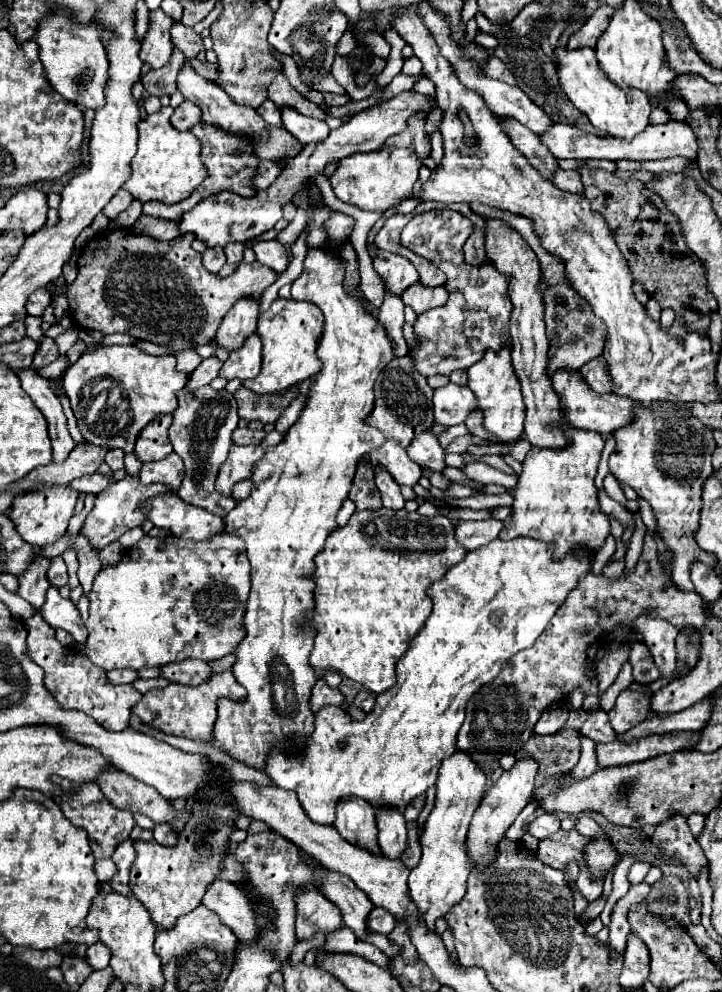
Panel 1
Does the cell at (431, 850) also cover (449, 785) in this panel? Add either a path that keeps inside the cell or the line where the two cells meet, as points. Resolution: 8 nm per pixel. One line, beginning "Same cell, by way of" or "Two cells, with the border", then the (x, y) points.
Same cell, by way of (440, 845), (440, 823)

